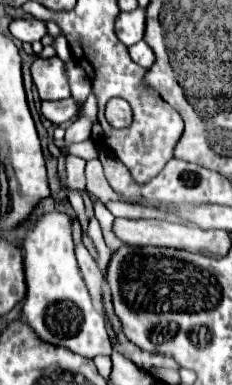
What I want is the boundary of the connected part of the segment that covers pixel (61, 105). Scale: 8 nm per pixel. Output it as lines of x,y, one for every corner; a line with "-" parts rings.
72,98
66,100
44,100
42,102
42,114
46,120
54,124
62,124
66,120
72,120
76,116
76,102

